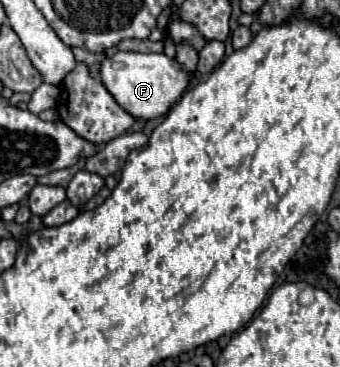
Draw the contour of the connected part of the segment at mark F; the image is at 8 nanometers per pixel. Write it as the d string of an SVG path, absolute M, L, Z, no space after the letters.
M122 53L102 61L100 67L102 83L112 93L116 103L126 109L136 119L156 119L170 111L170 107L180 99L180 95L190 87L192 75L182 69L182 65L164 53Z

